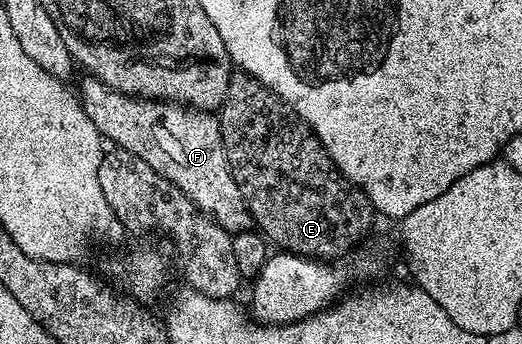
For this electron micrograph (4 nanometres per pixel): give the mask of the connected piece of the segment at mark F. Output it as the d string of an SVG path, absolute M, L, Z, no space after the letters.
M85 77L79 88L79 96L83 109L87 113L87 117L91 117L91 125L95 125L95 129L101 134L102 140L108 141L113 147L121 147L127 153L135 153L135 157L143 157L143 161L147 161L147 165L151 165L151 169L155 169L155 173L159 173L163 177L167 177L167 181L171 181L183 193L187 193L187 197L191 200L201 214L208 215L209 218L223 228L224 231L236 233L238 231L247 231L254 226L251 213L247 209L247 205L243 201L243 193L239 193L239 185L235 185L235 177L231 177L231 165L227 161L227 153L223 145L223 137L221 136L221 120L212 111L199 111L191 107L184 106L179 103L167 103L160 99L139 99L135 95L124 95L118 91L111 91L107 85L103 85L103 81L92 77Z

